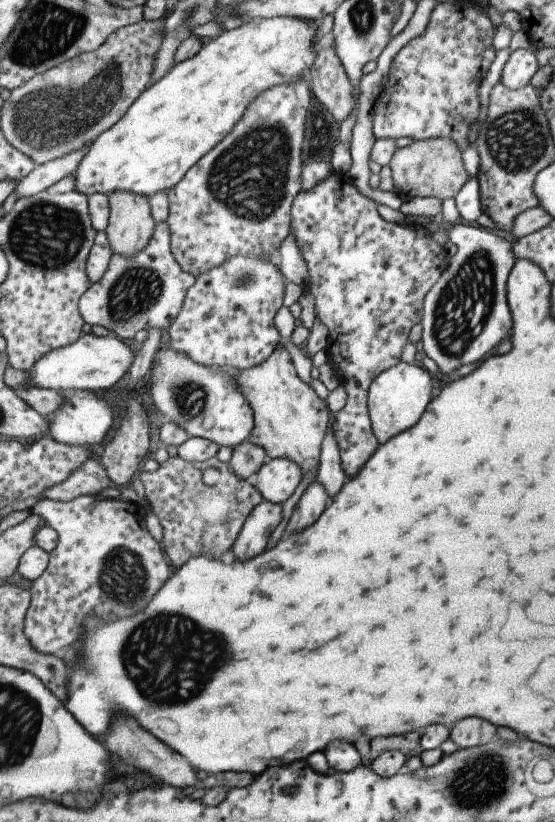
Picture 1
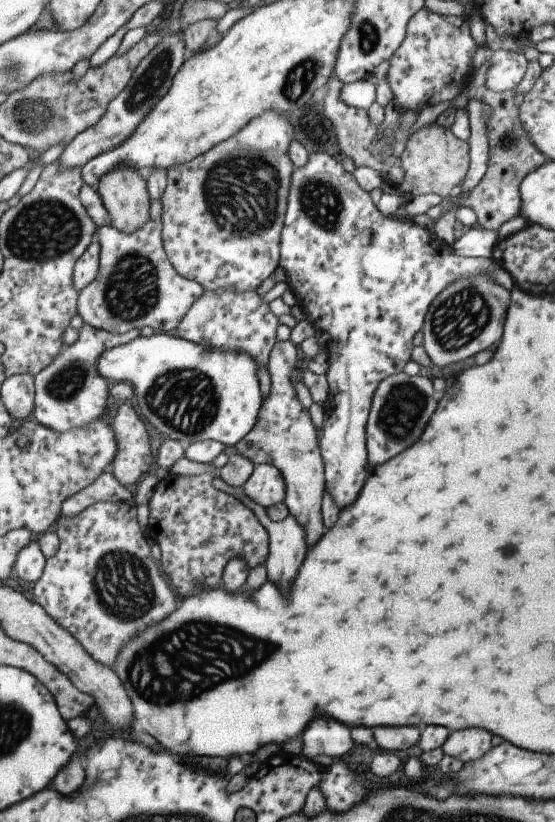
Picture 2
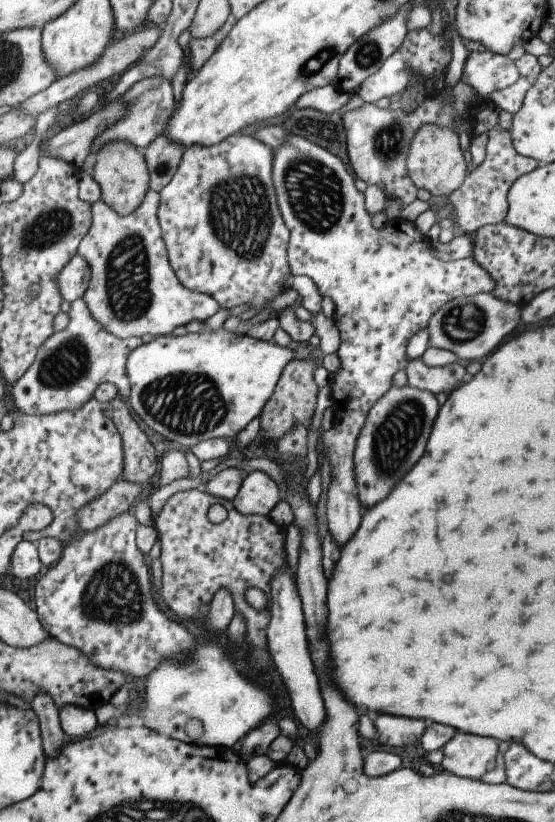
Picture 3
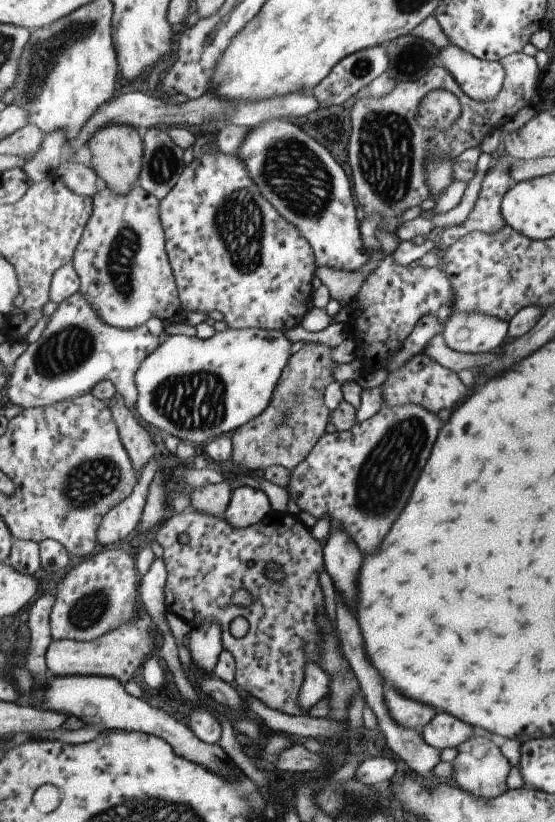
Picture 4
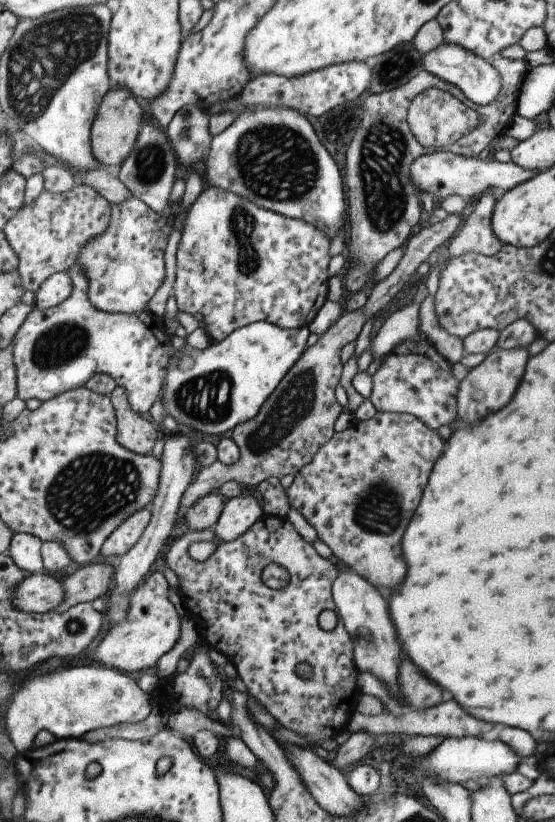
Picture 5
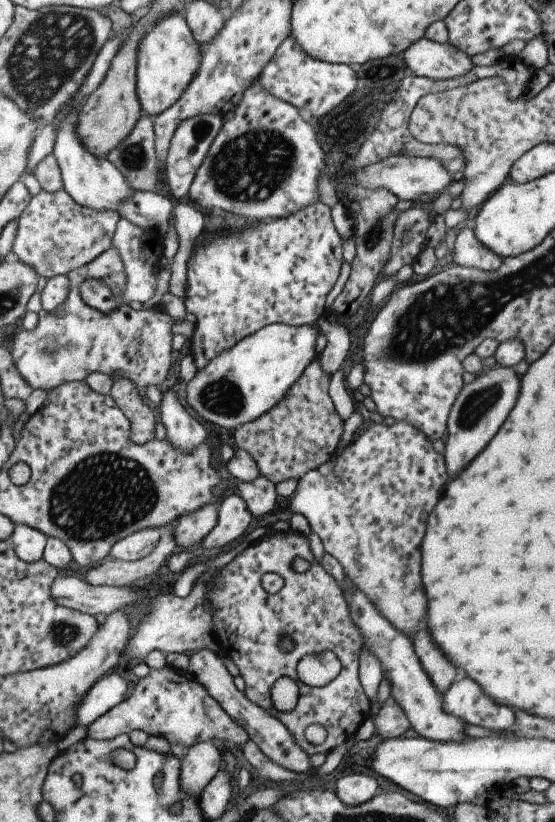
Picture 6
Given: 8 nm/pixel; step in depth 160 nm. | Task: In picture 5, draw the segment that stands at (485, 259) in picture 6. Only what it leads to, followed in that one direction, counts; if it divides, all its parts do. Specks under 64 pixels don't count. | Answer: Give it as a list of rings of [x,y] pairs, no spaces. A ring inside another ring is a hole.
[[[485,190],[473,206],[463,226],[446,242],[446,255],[456,257],[465,253],[477,253],[490,257],[499,252],[502,245],[490,227],[490,216],[499,192]]]

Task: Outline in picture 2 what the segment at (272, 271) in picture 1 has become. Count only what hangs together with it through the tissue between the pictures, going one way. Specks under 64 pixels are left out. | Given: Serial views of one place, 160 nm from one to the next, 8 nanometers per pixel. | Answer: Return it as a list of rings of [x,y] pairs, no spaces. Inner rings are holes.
[[[234,287],[219,291],[205,291],[205,294],[191,307],[175,334],[179,337],[211,347],[228,351],[243,351],[250,354],[258,366],[258,381],[262,402],[267,399],[270,388],[268,370],[270,350],[277,342],[275,328],[278,321],[269,311],[267,304],[260,300],[255,291],[237,291]]]

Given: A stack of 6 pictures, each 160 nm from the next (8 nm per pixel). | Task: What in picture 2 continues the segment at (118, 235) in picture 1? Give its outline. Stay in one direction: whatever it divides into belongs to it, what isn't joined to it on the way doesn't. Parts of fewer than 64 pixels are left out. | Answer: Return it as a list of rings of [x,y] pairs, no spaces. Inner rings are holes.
[[[123,165],[122,169],[115,169],[113,173],[107,173],[98,182],[97,189],[104,200],[105,208],[109,211],[113,226],[126,233],[134,233],[150,220],[152,199],[148,190],[145,172],[135,167]]]

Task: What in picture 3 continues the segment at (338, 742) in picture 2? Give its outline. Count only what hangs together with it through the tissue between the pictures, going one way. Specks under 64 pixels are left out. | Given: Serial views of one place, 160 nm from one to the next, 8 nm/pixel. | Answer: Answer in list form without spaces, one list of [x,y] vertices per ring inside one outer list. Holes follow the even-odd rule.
[[[284,552],[284,566],[276,571],[270,582],[270,621],[267,626],[267,644],[269,644],[271,660],[275,662],[275,670],[279,672],[279,678],[287,690],[287,698],[289,698],[295,718],[299,720],[301,726],[315,730],[325,718],[325,708],[323,708],[323,700],[321,700],[317,680],[313,674],[313,666],[311,666],[307,646],[305,646],[300,598],[296,585],[293,584],[287,570]]]

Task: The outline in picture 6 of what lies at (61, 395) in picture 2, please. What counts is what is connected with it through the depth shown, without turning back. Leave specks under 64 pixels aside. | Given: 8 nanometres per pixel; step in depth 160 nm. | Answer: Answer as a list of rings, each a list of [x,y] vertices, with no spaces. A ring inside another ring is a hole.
[[[111,247],[106,253],[103,253],[101,256],[98,256],[93,262],[90,262],[89,264],[86,264],[85,266],[80,266],[78,269],[75,269],[74,272],[71,272],[67,275],[70,278],[70,293],[67,297],[67,304],[62,304],[65,306],[65,314],[57,314],[57,312],[53,311],[50,313],[49,311],[46,311],[45,309],[42,309],[38,312],[39,320],[37,322],[37,326],[31,330],[27,331],[19,326],[19,328],[15,331],[15,334],[12,336],[12,342],[11,342],[11,350],[14,356],[15,364],[17,365],[17,368],[21,371],[21,374],[23,375],[23,378],[27,379],[27,382],[35,389],[41,388],[41,390],[48,388],[53,388],[53,390],[57,389],[58,386],[61,386],[62,384],[71,382],[71,381],[86,381],[87,377],[90,376],[90,374],[93,373],[105,373],[111,376],[119,375],[121,377],[127,377],[130,378],[135,384],[138,386],[141,394],[145,396],[145,388],[147,386],[151,385],[157,385],[161,384],[165,378],[173,377],[173,376],[167,376],[167,374],[171,374],[171,371],[169,371],[169,368],[171,368],[171,364],[173,364],[173,349],[174,349],[174,335],[173,332],[171,332],[171,316],[167,314],[166,312],[162,312],[158,308],[152,308],[149,311],[144,311],[142,309],[135,310],[133,306],[126,305],[123,303],[122,305],[118,306],[118,309],[115,309],[112,313],[104,313],[100,310],[97,310],[95,307],[92,307],[89,303],[86,302],[86,299],[83,298],[82,295],[82,284],[89,279],[101,279],[101,280],[107,280],[110,285],[113,287],[113,290],[115,290],[115,294],[124,294],[124,291],[126,290],[126,268],[124,260],[122,259],[120,250],[117,247]]]

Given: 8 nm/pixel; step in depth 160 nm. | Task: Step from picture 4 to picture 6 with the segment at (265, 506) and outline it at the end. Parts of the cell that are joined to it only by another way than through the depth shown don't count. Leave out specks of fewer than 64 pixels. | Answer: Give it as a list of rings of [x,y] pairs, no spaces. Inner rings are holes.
[[[229,495],[219,504],[218,523],[204,538],[203,547],[225,548],[235,542],[249,531],[247,526],[251,523],[251,514],[247,510],[247,501],[241,495]]]

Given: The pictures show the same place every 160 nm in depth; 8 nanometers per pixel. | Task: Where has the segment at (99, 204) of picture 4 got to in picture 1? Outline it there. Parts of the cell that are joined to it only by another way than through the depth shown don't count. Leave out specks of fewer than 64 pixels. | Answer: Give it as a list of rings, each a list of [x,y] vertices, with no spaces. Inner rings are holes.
[[[168,221],[156,223],[154,236],[145,249],[138,252],[136,257],[124,257],[122,254],[113,253],[107,272],[90,289],[83,294],[80,301],[80,313],[87,324],[91,326],[104,326],[112,331],[112,334],[124,341],[133,342],[135,334],[139,330],[159,329],[166,332],[182,312],[184,302],[190,293],[191,287],[197,281],[197,277],[183,267],[174,257],[172,250],[172,236]]]

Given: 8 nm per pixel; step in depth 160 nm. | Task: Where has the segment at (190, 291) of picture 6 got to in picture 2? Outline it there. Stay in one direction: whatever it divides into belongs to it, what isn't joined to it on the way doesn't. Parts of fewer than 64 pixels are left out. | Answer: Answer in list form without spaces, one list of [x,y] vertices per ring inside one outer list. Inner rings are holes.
[[[265,111],[255,117],[231,140],[214,146],[186,165],[168,170],[168,185],[162,196],[164,238],[170,261],[185,278],[197,281],[206,291],[234,287],[237,291],[253,291],[275,268],[281,258],[279,232],[285,224],[291,162],[285,156],[291,140],[291,124],[277,111]]]

